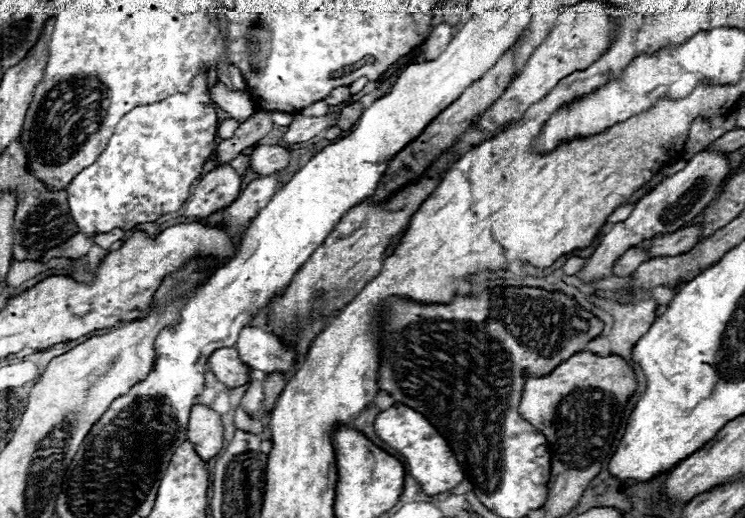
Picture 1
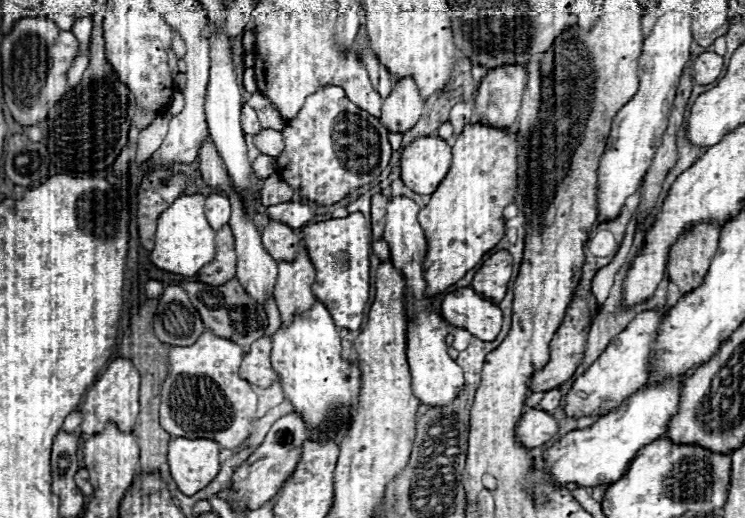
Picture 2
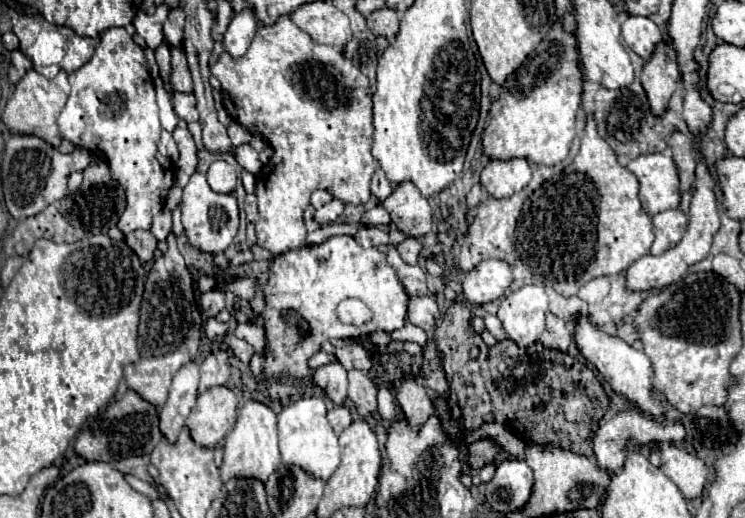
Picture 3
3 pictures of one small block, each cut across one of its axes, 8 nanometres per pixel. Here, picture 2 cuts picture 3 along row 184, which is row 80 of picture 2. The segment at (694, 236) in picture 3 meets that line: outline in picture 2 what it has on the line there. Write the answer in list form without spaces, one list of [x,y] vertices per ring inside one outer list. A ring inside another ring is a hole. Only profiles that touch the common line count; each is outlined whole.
[[[704,52],[694,60],[694,80],[696,84],[710,84],[722,72],[722,56],[716,52]]]

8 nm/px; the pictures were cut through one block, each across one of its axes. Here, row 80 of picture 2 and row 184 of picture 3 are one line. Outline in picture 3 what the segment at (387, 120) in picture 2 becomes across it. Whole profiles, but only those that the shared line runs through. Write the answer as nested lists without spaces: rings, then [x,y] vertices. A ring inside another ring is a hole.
[[[400,182],[394,192],[382,202],[390,212],[392,222],[400,232],[412,238],[420,238],[430,232],[432,226],[432,208],[428,198],[412,182]]]

